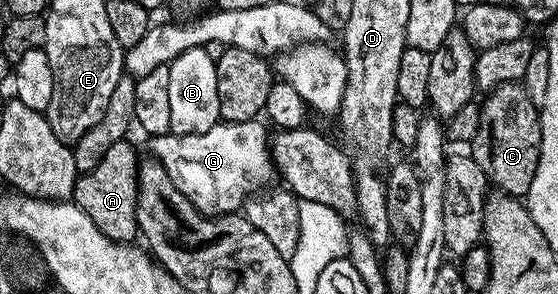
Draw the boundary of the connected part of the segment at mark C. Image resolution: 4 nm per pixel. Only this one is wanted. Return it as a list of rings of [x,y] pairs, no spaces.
[[[497,84],[485,93],[486,101],[481,101],[480,130],[472,142],[473,163],[479,172],[486,176],[491,185],[505,195],[525,197],[531,188],[532,178],[540,158],[542,141],[542,117],[539,105],[528,98],[525,84]]]

